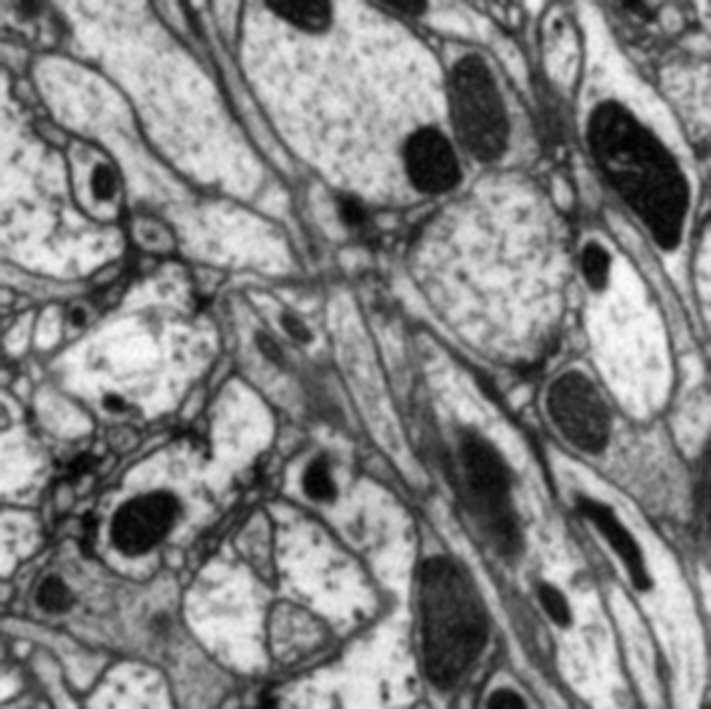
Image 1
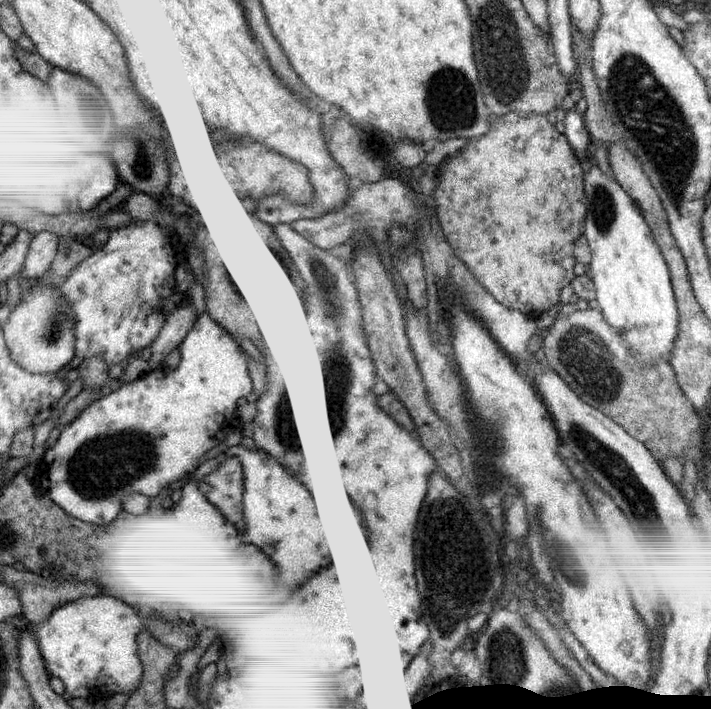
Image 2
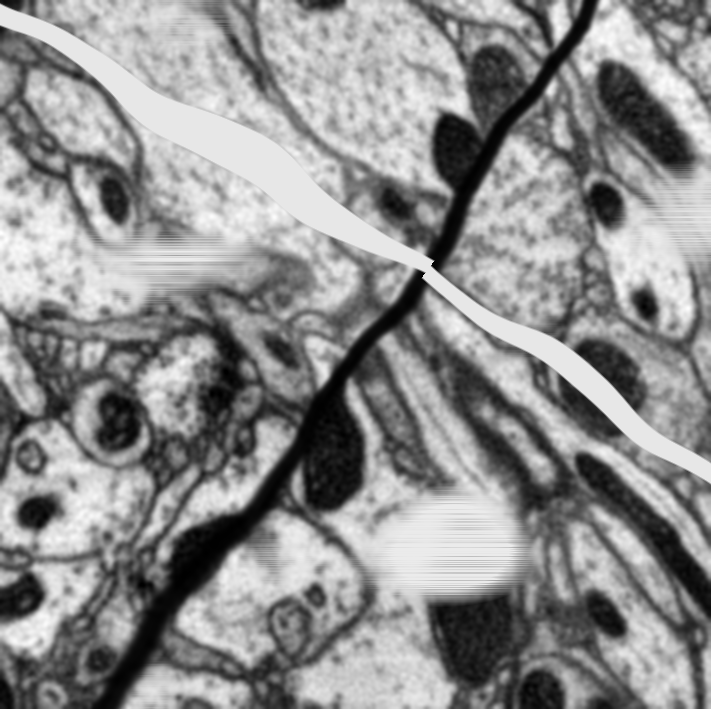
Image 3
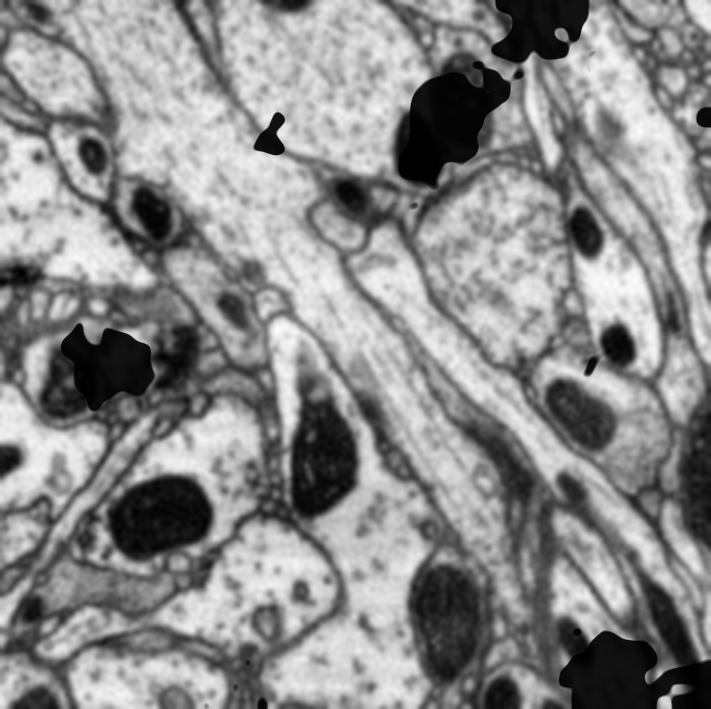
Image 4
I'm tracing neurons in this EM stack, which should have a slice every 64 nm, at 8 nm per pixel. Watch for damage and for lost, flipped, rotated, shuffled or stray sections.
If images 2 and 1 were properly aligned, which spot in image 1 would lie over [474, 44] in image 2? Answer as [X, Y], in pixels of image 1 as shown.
[448, 100]

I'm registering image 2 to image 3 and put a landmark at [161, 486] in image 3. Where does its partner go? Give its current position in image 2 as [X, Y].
[74, 390]

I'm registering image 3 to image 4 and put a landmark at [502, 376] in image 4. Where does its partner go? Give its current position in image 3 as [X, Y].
[512, 361]

